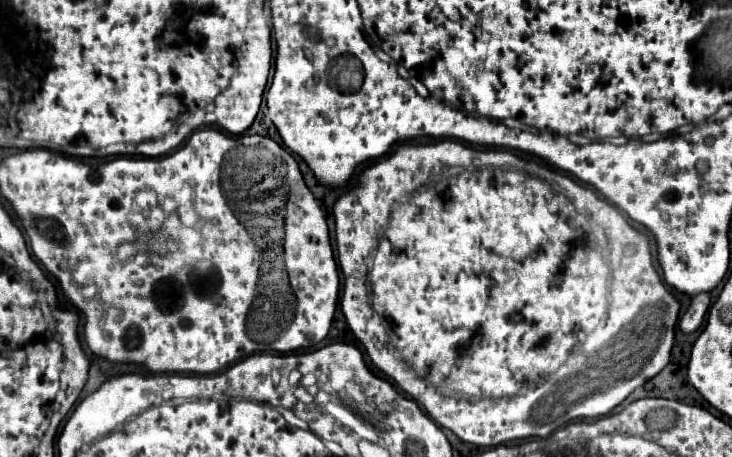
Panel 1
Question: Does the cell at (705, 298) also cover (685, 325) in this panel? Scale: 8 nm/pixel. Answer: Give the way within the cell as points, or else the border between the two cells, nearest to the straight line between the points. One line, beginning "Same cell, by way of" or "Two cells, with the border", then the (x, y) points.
Same cell, by way of (691, 324)

